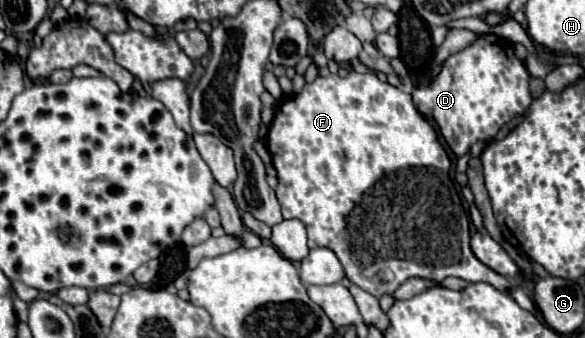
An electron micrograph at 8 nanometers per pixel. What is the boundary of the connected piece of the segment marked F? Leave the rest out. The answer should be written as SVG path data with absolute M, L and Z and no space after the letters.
M350 71L350 75L346 75L346 77L328 75L328 77L318 77L312 83L306 83L302 93L286 99L280 105L280 109L276 111L272 127L268 131L268 151L270 151L274 167L278 171L276 197L282 205L284 219L292 219L292 217L300 219L304 223L306 231L308 231L308 247L314 249L314 247L326 245L328 249L332 249L338 255L338 259L340 259L340 263L346 271L346 277L354 285L368 291L370 295L382 297L386 293L394 293L396 287L410 277L424 277L424 279L434 279L434 281L442 281L446 277L460 277L460 279L470 281L470 283L486 281L486 283L490 283L490 285L494 285L496 289L502 289L502 291L506 291L510 287L510 281L506 277L498 275L496 271L486 267L482 261L478 261L478 257L470 249L470 219L468 219L468 213L466 213L466 209L462 205L462 199L458 195L458 189L452 183L452 177L450 177L452 161L450 161L446 149L442 147L436 129L416 109L416 105L412 101L412 95L392 87L390 83L380 81L374 73L362 75L362 73Z

